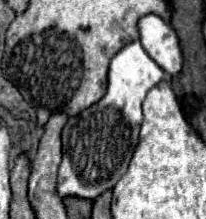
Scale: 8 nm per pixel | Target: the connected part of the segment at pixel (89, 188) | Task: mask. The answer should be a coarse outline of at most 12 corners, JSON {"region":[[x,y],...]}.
{"region":[[140,40],[106,96],[62,130],[58,194],[94,200],[124,176],[142,102],[164,70]]}

